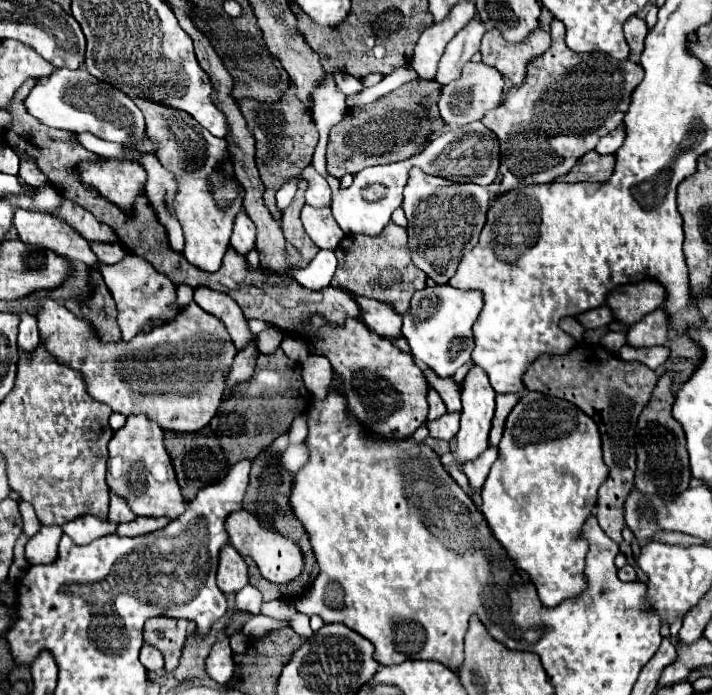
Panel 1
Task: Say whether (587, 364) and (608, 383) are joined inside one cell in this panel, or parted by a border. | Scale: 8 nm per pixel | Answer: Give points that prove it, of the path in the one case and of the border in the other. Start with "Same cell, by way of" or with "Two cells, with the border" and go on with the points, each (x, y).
Same cell, by way of (597, 375)

